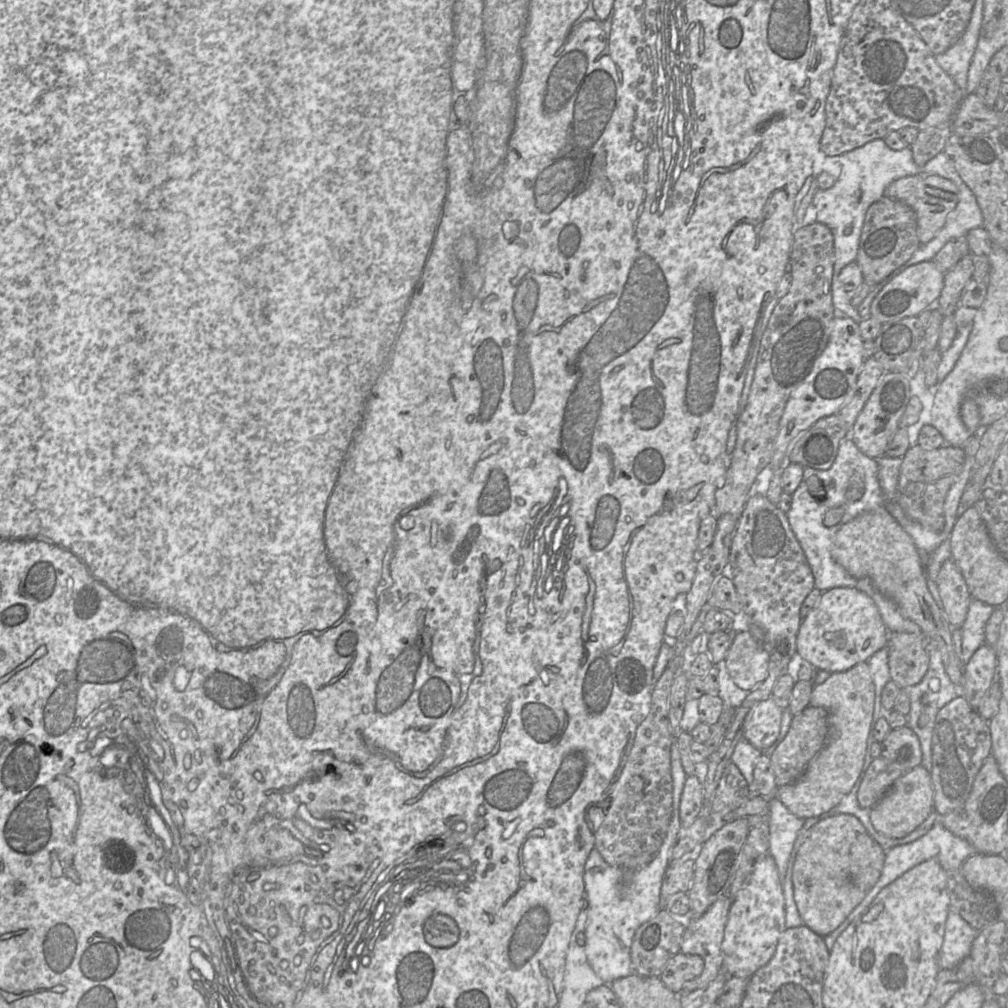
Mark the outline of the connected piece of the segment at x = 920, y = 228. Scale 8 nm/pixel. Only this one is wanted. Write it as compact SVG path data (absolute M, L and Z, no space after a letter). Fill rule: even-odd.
M918 174L905 176L890 183L884 195L899 200L910 206L917 217L917 232L922 244L928 243L944 226L948 214L958 202L958 189L956 185L943 177L933 174Z

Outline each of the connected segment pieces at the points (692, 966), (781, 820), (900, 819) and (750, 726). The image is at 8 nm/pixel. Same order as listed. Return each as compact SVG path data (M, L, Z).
M678 953L671 958L659 978L674 993L680 993L686 981L698 977L704 969L704 960L697 955Z
M777 797L769 801L769 809L769 854L783 882L798 832L805 820L791 813Z
M922 766L904 773L870 810L874 829L888 838L903 838L923 823L933 811L934 790L931 775Z
M772 697L757 702L748 712L743 724L743 737L760 751L776 741L784 709Z

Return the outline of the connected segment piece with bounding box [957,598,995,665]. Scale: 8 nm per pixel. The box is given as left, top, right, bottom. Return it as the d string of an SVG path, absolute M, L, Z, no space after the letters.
M971 599L966 619L960 628L962 646L961 654L957 656L962 664L966 665L975 651L985 644L985 626L994 609L995 606Z

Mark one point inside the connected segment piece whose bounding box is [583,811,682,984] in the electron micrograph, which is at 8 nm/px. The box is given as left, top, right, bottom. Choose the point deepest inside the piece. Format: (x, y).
(618, 901)

